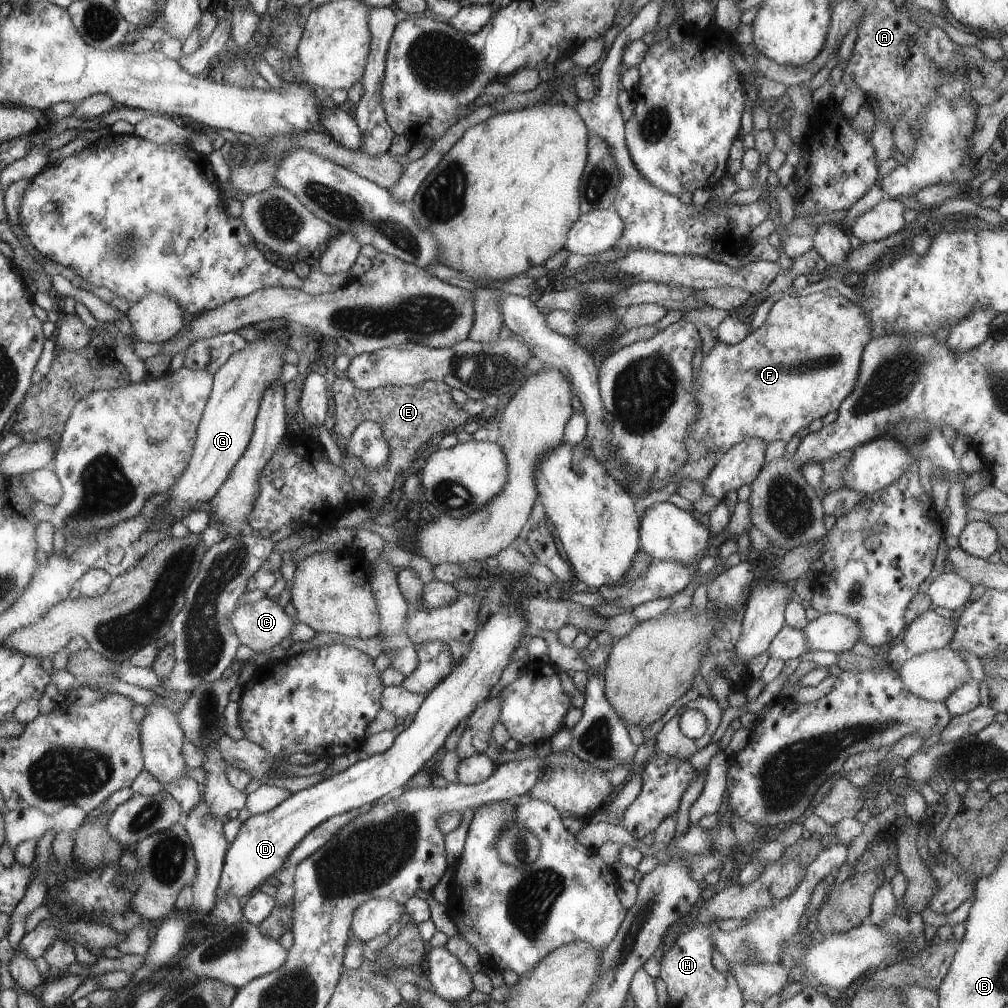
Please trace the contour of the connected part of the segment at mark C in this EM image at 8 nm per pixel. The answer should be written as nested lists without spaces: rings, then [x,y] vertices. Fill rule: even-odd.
[[[270,597],[238,604],[231,621],[241,644],[262,655],[278,647],[295,625],[284,608]]]

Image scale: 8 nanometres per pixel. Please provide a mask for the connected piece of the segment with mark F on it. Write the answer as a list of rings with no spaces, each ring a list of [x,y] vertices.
[[[826,289],[821,292],[812,293],[801,297],[793,297],[786,294],[782,299],[775,302],[770,309],[765,322],[757,329],[752,329],[749,335],[741,343],[729,345],[718,342],[713,347],[708,356],[704,357],[701,364],[701,370],[695,383],[695,397],[699,406],[697,422],[691,427],[691,434],[687,439],[687,451],[690,452],[693,461],[700,460],[720,448],[726,452],[735,444],[741,443],[744,439],[752,437],[764,439],[767,444],[774,440],[784,440],[787,443],[799,431],[807,428],[809,424],[817,418],[823,418],[830,412],[839,410],[842,401],[853,391],[855,380],[858,378],[861,358],[866,343],[871,339],[872,332],[870,319],[867,317],[865,310],[842,296],[836,289]]]

